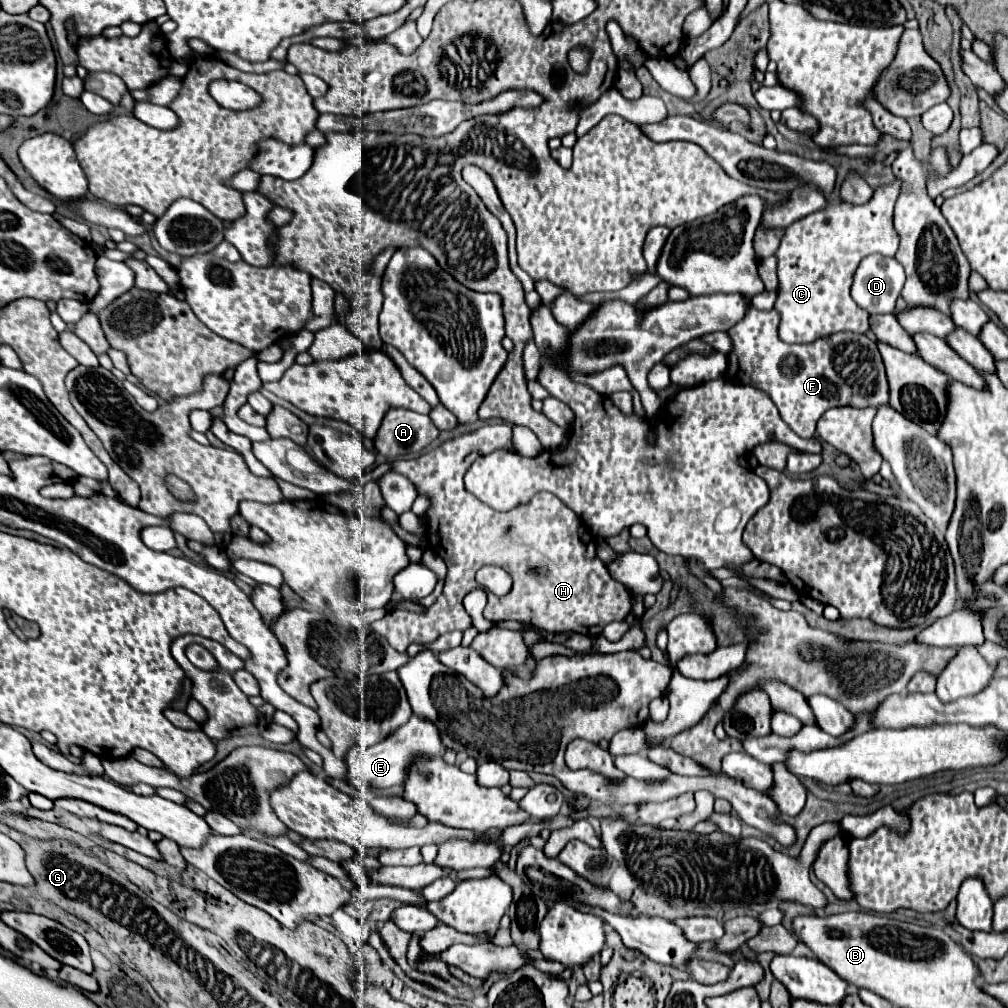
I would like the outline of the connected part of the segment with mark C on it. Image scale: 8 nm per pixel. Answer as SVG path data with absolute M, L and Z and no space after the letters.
M891 182L887 186L881 186L875 190L875 196L871 202L861 206L851 206L845 202L829 204L829 208L809 214L789 226L785 232L781 246L777 248L777 274L779 274L779 296L775 302L777 312L781 314L781 326L779 336L785 342L813 342L817 338L829 336L833 332L849 330L863 334L869 330L869 312L859 308L849 290L853 284L853 274L859 266L859 262L869 254L885 254L895 256L899 246L899 236L893 228L893 206L899 196L899 182Z

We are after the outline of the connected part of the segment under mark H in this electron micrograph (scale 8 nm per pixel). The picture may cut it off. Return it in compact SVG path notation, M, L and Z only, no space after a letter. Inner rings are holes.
M491 424L481 426L475 432L457 436L453 440L443 442L439 448L415 458L415 460L391 460L389 472L397 472L407 476L419 496L429 498L429 508L425 512L427 518L427 538L429 548L439 554L447 564L447 580L443 586L443 598L437 598L435 604L425 614L411 614L401 610L391 610L381 620L373 622L371 628L379 636L387 638L387 642L397 650L405 652L409 644L427 644L439 638L445 632L451 630L465 630L471 626L469 614L463 608L463 596L477 588L475 572L485 564L495 564L507 570L513 576L513 588L505 596L487 594L489 602L483 612L487 620L521 620L533 624L533 628L547 630L547 632L563 632L571 630L577 634L587 634L591 638L601 636L603 628L611 622L623 622L631 612L631 600L633 596L627 592L623 584L615 584L615 580L609 576L605 564L597 556L597 544L595 536L583 539L577 532L577 516L551 492L537 492L529 504L519 506L509 512L497 512L477 500L473 494L465 492L463 476L467 468L473 464L473 460L485 452L493 452L497 448L503 448L507 444L513 444L513 430L509 424Z

